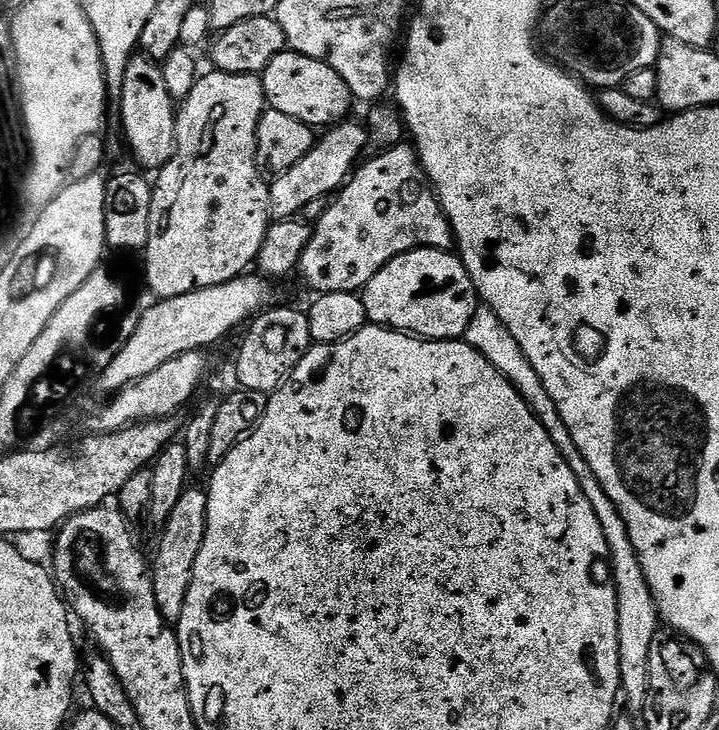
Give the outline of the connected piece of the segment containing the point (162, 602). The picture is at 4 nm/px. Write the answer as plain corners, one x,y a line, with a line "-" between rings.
203,487
185,488
182,498
178,498
170,518
162,525
164,532
160,536
160,545
156,548
156,561
150,564
152,585
154,586
154,602
158,602
158,610
169,625
175,626
182,618
182,606
186,602
186,590
190,590
190,582
194,574
194,562
198,558
198,550
202,550
202,542
206,534
206,518
208,517
208,494

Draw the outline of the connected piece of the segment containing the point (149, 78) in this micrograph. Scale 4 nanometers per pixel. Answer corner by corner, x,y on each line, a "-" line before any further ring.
137,54
126,66
126,82
122,82
122,98
118,105
124,136
132,156
144,168
159,170
176,148
177,105
166,86
165,71
157,61

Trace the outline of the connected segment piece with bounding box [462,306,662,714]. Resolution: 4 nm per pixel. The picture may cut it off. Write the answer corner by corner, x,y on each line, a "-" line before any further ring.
477,307
474,318
470,318
470,326
466,326
462,339
465,344
478,350
478,354
482,354
482,358
486,358
486,362
490,362
490,366
498,370
498,374
507,378
514,386
514,390
518,390
518,394
538,418
546,434
550,434
554,446
558,446
562,458
566,458
566,466
574,470
574,478
578,478
578,486
582,486
582,494
586,494
586,502
590,502
590,506
594,506
594,514
598,514
598,526
602,526
602,534
606,534
608,563
612,565
612,580
616,584
620,691
623,699
628,699
633,713
643,713
644,703
650,690
650,642
654,642
662,621
656,606
656,599
652,596
650,586
646,582
642,562
638,562
638,554
634,550
634,544
630,542
626,524
622,522
614,502
606,498
606,490
602,490
602,482
594,478
594,470
590,470
590,462
582,458
582,450
574,446
574,438
570,438
570,430
566,430
566,422
562,422
550,394
546,394
546,386
542,386
534,366
530,366
530,358
522,354
522,346
514,342
514,334
510,334
510,330
502,326
502,318
498,318
498,314
494,314
494,310
490,307

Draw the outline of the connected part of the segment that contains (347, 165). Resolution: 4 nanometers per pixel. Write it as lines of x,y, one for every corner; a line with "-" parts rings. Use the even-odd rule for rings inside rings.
341,122
329,127
317,139
310,154
302,158
302,162
290,166
290,170
286,170
281,176
271,181
268,189
268,210
277,221
296,216
304,206
310,205
310,202
331,197
333,193
344,187
357,167
358,159
356,158
368,144
367,127
363,123
352,123

